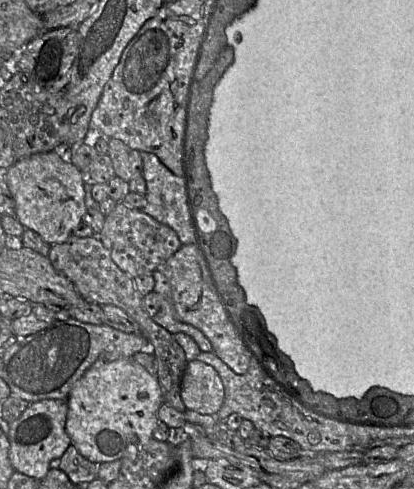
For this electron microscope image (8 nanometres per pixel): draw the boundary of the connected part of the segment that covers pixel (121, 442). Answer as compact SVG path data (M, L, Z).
M98 359L67 398L65 430L81 455L97 464L121 459L129 443L142 448L153 439L163 390L157 379L132 359Z

